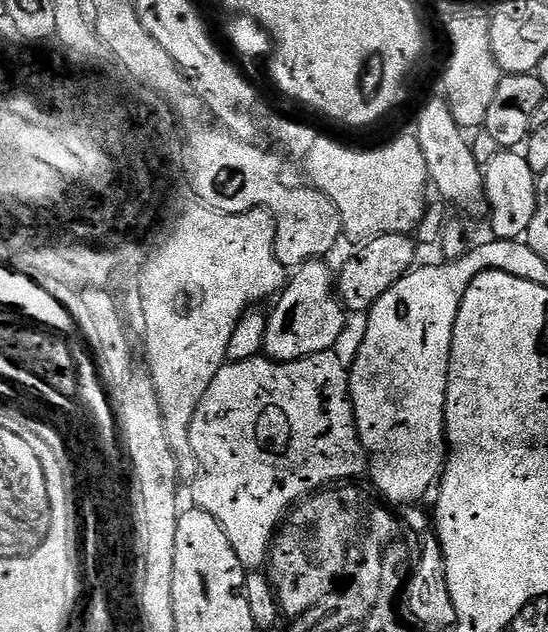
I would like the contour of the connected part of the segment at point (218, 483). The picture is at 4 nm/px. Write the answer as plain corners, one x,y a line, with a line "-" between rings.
334,350
316,353
290,362
275,362
267,357
245,359
239,363
227,361
220,369
220,373
216,373
216,377
212,377
212,385
208,385
208,393
204,393
204,397
200,397
200,405
196,405
196,413
192,417
190,444
199,470
192,479
192,483
194,483
193,506
199,511
212,513
212,517
216,517
216,521
224,529
236,557
246,569
262,569
267,566
272,540
275,538
284,516
299,500
327,485
338,485
343,481
357,480
354,479
357,475
365,476
368,471
368,456
362,448
362,442
358,440
358,427
354,423
354,406
350,403
350,372
340,363

